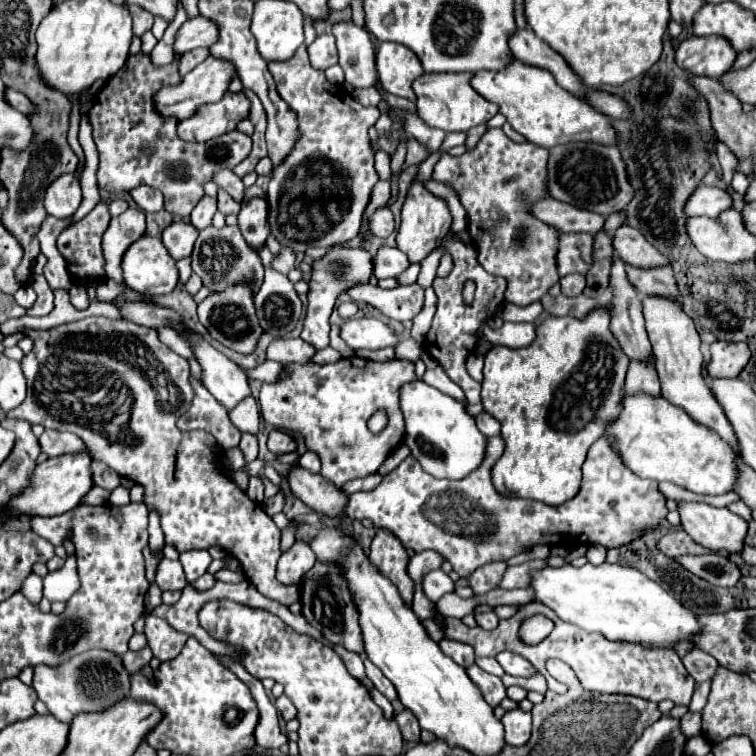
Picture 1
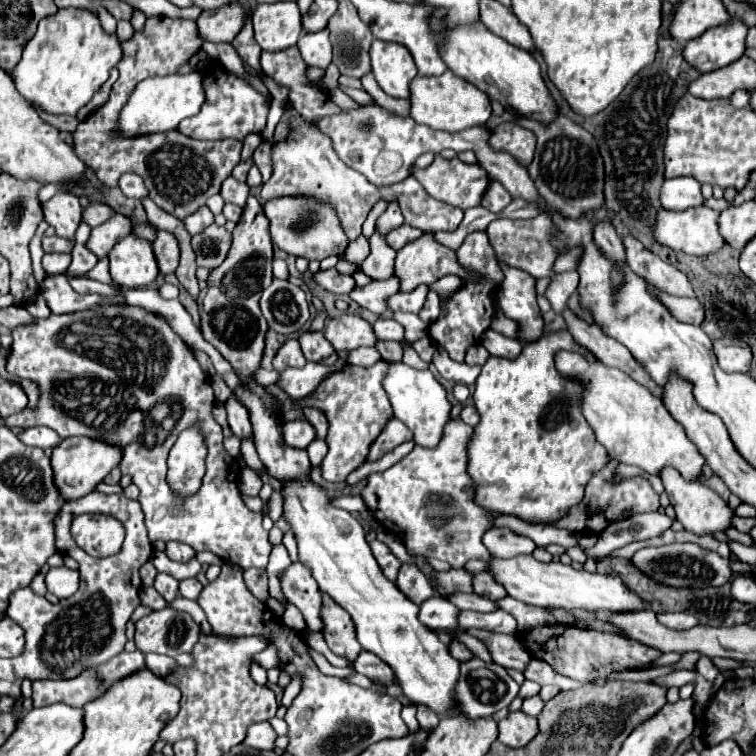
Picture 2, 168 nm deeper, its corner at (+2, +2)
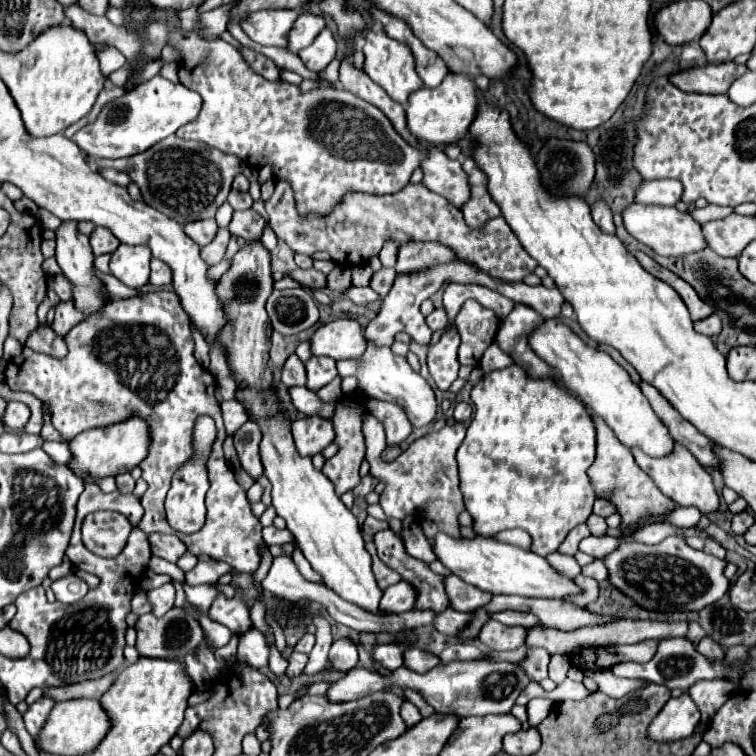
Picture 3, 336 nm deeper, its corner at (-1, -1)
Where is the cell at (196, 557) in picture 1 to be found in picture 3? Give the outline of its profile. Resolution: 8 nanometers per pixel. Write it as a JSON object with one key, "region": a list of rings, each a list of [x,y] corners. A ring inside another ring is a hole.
{"region":[[[153,533],[149,535],[151,543],[151,553],[167,559],[169,563],[177,563],[177,559],[187,551],[185,543],[177,535],[163,535],[163,533]]]}

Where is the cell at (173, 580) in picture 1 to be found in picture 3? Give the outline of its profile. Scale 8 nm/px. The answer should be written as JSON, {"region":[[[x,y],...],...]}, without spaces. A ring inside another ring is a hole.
{"region":[[[165,583],[157,589],[151,589],[147,591],[147,599],[151,603],[151,613],[155,617],[163,617],[171,607],[173,607],[173,601],[175,601],[175,589],[171,583]]]}

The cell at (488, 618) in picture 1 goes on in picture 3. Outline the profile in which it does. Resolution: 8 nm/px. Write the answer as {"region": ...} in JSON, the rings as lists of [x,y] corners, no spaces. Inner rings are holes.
{"region":[[[445,609],[441,613],[437,613],[437,619],[433,619],[433,627],[443,633],[443,635],[457,635],[459,629],[463,629],[473,615],[469,613],[461,613],[455,609]]]}

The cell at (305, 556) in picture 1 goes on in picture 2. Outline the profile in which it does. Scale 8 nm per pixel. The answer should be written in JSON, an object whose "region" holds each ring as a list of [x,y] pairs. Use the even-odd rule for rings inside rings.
{"region":[[[292,562],[282,572],[280,586],[286,600],[298,606],[298,610],[304,614],[306,626],[310,630],[322,630],[322,620],[320,620],[322,596],[318,584],[314,584],[314,578],[310,576],[310,568],[306,568],[306,564],[302,562]]]}

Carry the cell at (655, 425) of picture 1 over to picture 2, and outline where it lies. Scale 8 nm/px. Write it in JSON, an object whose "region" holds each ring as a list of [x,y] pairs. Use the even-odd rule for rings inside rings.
{"region":[[[558,352],[556,368],[564,376],[578,378],[586,384],[582,412],[594,430],[596,440],[606,448],[608,456],[622,464],[636,466],[646,474],[658,476],[662,468],[676,468],[686,480],[700,480],[704,456],[694,448],[694,442],[686,436],[686,430],[670,416],[662,400],[654,396],[646,386],[634,382],[630,376],[616,368],[608,368],[602,362],[590,364],[576,352]]]}

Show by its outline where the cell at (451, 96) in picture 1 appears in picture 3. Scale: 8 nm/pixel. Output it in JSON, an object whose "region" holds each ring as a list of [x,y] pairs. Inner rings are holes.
{"region":[[[449,73],[443,83],[435,89],[421,87],[421,91],[415,91],[409,97],[409,105],[405,107],[407,111],[407,127],[409,131],[427,143],[433,145],[445,145],[445,143],[455,143],[457,139],[467,137],[469,133],[469,123],[475,117],[477,111],[477,87],[473,79],[467,75],[457,75]]]}

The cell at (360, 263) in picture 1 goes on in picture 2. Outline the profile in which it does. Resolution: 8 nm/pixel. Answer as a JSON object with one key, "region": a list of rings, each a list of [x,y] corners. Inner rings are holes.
{"region":[[[306,330],[300,334],[300,346],[302,346],[302,352],[306,356],[306,360],[312,360],[312,362],[320,362],[322,358],[334,354],[334,348],[332,344],[324,338],[322,332],[314,332],[314,330]]]}

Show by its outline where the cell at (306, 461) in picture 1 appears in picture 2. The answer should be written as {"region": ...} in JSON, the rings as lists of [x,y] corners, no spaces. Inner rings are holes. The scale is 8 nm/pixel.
{"region":[[[314,440],[306,450],[308,450],[308,456],[310,456],[312,466],[320,466],[322,458],[324,458],[326,452],[328,452],[328,446],[326,446],[324,440]]]}

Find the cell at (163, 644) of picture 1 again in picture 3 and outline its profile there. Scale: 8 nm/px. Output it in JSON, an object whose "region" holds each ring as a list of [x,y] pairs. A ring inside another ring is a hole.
{"region":[[[173,607],[165,617],[155,617],[155,615],[141,615],[135,623],[135,631],[137,631],[137,651],[143,657],[157,657],[157,659],[181,659],[185,657],[191,649],[195,649],[197,645],[201,645],[203,641],[203,633],[199,623],[185,613],[183,609]]]}

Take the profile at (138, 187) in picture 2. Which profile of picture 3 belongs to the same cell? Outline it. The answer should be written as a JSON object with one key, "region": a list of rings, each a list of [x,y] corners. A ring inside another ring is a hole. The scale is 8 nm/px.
{"region":[[[99,167],[97,171],[99,171],[107,181],[113,181],[113,183],[117,183],[117,185],[121,185],[121,187],[127,187],[127,185],[131,183],[131,179],[129,179],[125,173],[121,173],[121,171],[105,169],[105,167]]]}

